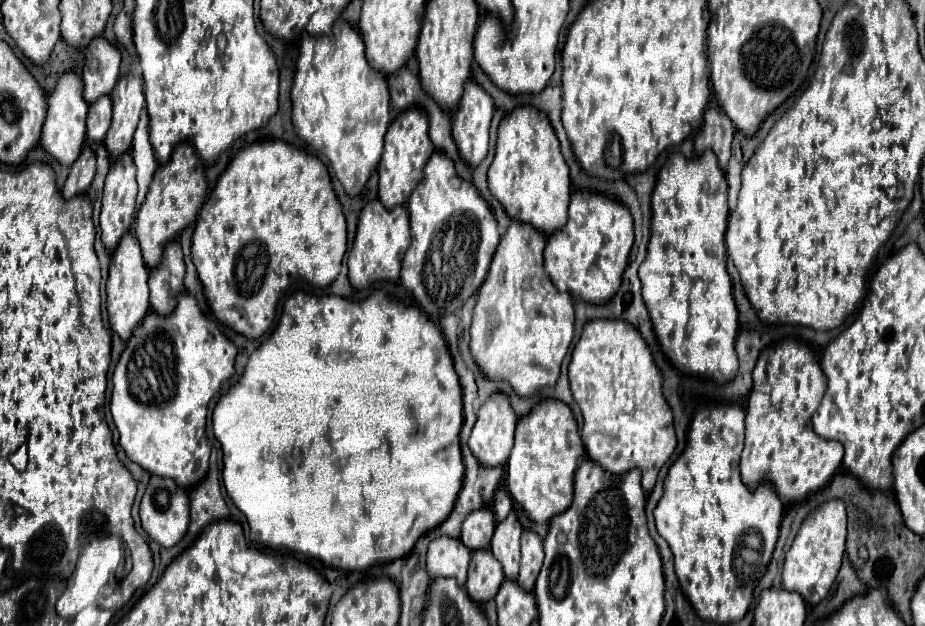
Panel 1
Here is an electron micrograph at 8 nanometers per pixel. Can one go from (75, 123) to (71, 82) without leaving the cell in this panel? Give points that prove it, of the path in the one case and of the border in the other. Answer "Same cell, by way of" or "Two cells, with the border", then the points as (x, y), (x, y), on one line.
Same cell, by way of (74, 123), (72, 115)

